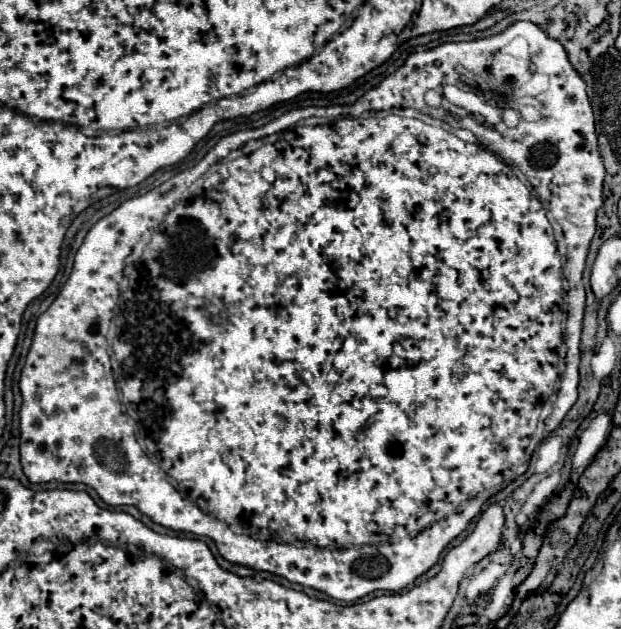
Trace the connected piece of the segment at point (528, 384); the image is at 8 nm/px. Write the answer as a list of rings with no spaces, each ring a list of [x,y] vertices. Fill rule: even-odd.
[[[513,22],[513,24],[511,24],[511,26],[509,26],[509,28],[505,28],[505,30],[503,30],[503,32],[501,32],[501,34],[495,34],[495,36],[491,36],[491,38],[479,38],[479,40],[471,40],[471,42],[445,42],[445,44],[439,44],[439,46],[435,46],[435,48],[431,48],[431,50],[425,50],[425,52],[413,52],[413,54],[411,54],[411,56],[409,56],[409,58],[407,58],[407,60],[405,60],[405,64],[403,64],[403,66],[401,66],[401,68],[399,68],[399,70],[395,70],[395,72],[393,72],[393,74],[391,74],[391,76],[387,76],[387,78],[385,78],[385,80],[383,80],[383,82],[381,82],[381,84],[379,84],[379,86],[375,86],[375,88],[373,88],[373,90],[369,90],[369,92],[365,92],[365,94],[363,94],[363,98],[361,98],[361,100],[359,100],[359,102],[357,102],[357,106],[355,106],[355,114],[361,114],[361,112],[371,112],[371,113],[370,113],[370,114],[368,114],[368,115],[365,115],[365,116],[363,116],[363,117],[360,117],[360,118],[355,118],[355,116],[345,116],[345,114],[341,114],[341,116],[340,116],[340,105],[330,105],[330,106],[326,106],[326,107],[316,107],[316,106],[315,106],[315,107],[314,107],[314,106],[309,106],[309,107],[304,107],[304,108],[297,108],[297,109],[293,109],[293,110],[291,110],[291,111],[289,111],[289,112],[286,112],[286,113],[285,113],[285,114],[283,114],[283,115],[281,115],[281,116],[280,116],[280,117],[278,117],[278,118],[277,118],[277,119],[275,119],[275,120],[274,120],[274,121],[271,121],[271,122],[269,122],[269,123],[267,123],[267,126],[262,126],[262,127],[259,127],[259,128],[255,128],[255,130],[240,130],[240,131],[237,131],[237,132],[233,132],[233,134],[229,134],[229,136],[225,136],[225,138],[223,138],[223,158],[227,158],[227,154],[229,154],[229,152],[231,152],[231,150],[237,150],[237,148],[241,148],[241,146],[243,146],[243,144],[245,144],[245,142],[249,142],[249,140],[269,140],[269,142],[263,142],[263,144],[261,144],[261,146],[259,146],[259,148],[257,148],[257,150],[255,150],[255,152],[253,152],[253,154],[247,154],[247,156],[241,156],[241,158],[235,158],[235,160],[223,160],[223,158],[221,158],[221,144],[215,144],[215,148],[211,148],[211,150],[209,150],[209,152],[207,152],[207,156],[205,156],[205,158],[203,158],[203,160],[201,160],[201,162],[199,162],[199,164],[197,164],[197,166],[193,166],[193,168],[189,168],[189,170],[183,170],[183,172],[179,172],[179,174],[175,174],[175,176],[173,176],[173,178],[171,178],[171,180],[167,180],[167,182],[165,182],[165,184],[161,184],[161,186],[159,186],[159,188],[155,188],[155,190],[151,190],[151,192],[147,192],[147,194],[143,194],[143,196],[135,196],[135,198],[129,198],[129,200],[125,200],[125,202],[123,202],[123,204],[121,204],[121,206],[119,206],[119,208],[115,208],[115,210],[113,210],[113,212],[111,212],[111,214],[107,214],[107,216],[103,216],[103,218],[101,218],[101,220],[99,220],[99,222],[97,222],[97,224],[93,224],[93,228],[91,228],[91,230],[89,230],[89,232],[87,232],[87,236],[85,236],[85,240],[83,240],[83,244],[81,244],[81,248],[79,248],[79,252],[77,252],[77,256],[75,256],[75,264],[73,264],[73,272],[71,272],[71,276],[69,276],[69,280],[67,280],[67,282],[65,282],[65,286],[63,286],[63,290],[61,290],[61,292],[59,292],[59,296],[57,296],[57,300],[53,300],[53,304],[51,304],[51,306],[49,306],[49,308],[47,308],[47,310],[45,310],[45,312],[43,312],[43,314],[41,314],[41,316],[39,316],[39,320],[37,320],[37,326],[35,326],[35,338],[33,338],[33,344],[31,344],[31,350],[29,350],[29,354],[27,354],[27,362],[25,362],[25,366],[23,366],[23,372],[21,372],[21,380],[19,380],[19,388],[21,388],[21,394],[23,394],[23,406],[21,406],[21,466],[23,466],[23,470],[25,470],[25,474],[27,474],[27,478],[29,478],[29,480],[31,480],[31,482],[33,482],[33,484],[41,484],[41,482],[51,482],[51,480],[57,480],[57,482],[81,482],[81,484],[89,484],[89,486],[91,486],[91,488],[95,488],[95,492],[97,492],[97,494],[99,494],[99,496],[101,496],[101,500],[103,500],[103,502],[107,502],[107,504],[111,504],[111,506],[123,506],[123,504],[131,504],[131,506],[137,506],[137,508],[139,508],[139,510],[141,510],[141,512],[143,512],[143,514],[147,514],[147,516],[149,516],[149,518],[151,518],[151,520],[153,520],[153,522],[157,522],[157,524],[161,524],[161,526],[165,526],[165,528],[171,528],[171,530],[183,530],[183,532],[191,532],[191,534],[197,534],[197,536],[207,536],[207,538],[211,538],[211,540],[213,540],[213,542],[215,542],[215,544],[217,544],[217,550],[219,550],[219,552],[221,552],[221,556],[223,556],[223,558],[225,558],[225,560],[229,560],[229,562],[233,562],[233,564],[243,564],[243,566],[249,566],[249,568],[255,568],[255,570],[265,570],[265,572],[269,572],[269,574],[277,574],[277,576],[283,576],[283,578],[287,578],[287,580],[289,580],[289,582],[295,582],[295,584],[301,584],[301,586],[307,586],[307,588],[313,588],[313,590],[319,590],[319,592],[323,592],[323,594],[327,594],[327,596],[329,596],[329,598],[333,598],[333,600],[343,600],[343,602],[353,602],[353,600],[359,600],[359,598],[363,598],[363,596],[367,596],[367,594],[371,594],[371,592],[373,592],[373,590],[391,590],[391,592],[397,592],[397,590],[401,590],[401,588],[405,588],[405,586],[409,586],[409,584],[413,584],[413,582],[415,582],[415,578],[419,578],[419,576],[421,576],[421,574],[425,574],[425,572],[427,572],[427,570],[429,570],[429,568],[431,568],[431,566],[435,566],[435,564],[437,564],[437,560],[439,560],[439,556],[441,556],[441,552],[443,552],[443,550],[445,550],[445,548],[447,548],[447,544],[449,544],[449,542],[451,542],[451,540],[455,540],[455,538],[457,538],[457,536],[459,536],[459,534],[461,534],[461,532],[463,532],[463,530],[465,530],[465,528],[467,528],[467,526],[469,526],[469,522],[471,522],[471,520],[473,520],[473,518],[475,518],[475,516],[477,516],[477,514],[479,514],[479,512],[481,512],[481,506],[483,506],[483,504],[485,504],[485,502],[487,502],[487,500],[489,500],[489,498],[491,498],[491,496],[493,496],[493,494],[497,494],[497,492],[499,492],[499,490],[501,490],[501,488],[503,488],[503,486],[507,486],[507,484],[509,484],[509,480],[513,480],[513,478],[517,478],[517,476],[521,476],[521,474],[525,474],[525,472],[527,472],[527,468],[529,468],[529,460],[531,460],[531,456],[533,456],[533,450],[535,450],[535,448],[537,448],[537,446],[539,446],[539,444],[541,444],[541,440],[543,440],[543,438],[547,438],[547,436],[549,436],[549,434],[551,434],[551,432],[555,432],[555,430],[557,430],[557,428],[559,428],[559,424],[561,424],[561,422],[563,422],[563,418],[565,418],[565,414],[567,414],[567,412],[569,412],[569,410],[571,410],[571,406],[573,406],[573,404],[575,404],[575,400],[577,400],[577,384],[579,384],[579,360],[581,360],[581,350],[579,350],[579,344],[581,344],[581,328],[583,328],[583,312],[585,312],[585,290],[583,290],[583,284],[581,284],[581,276],[583,276],[583,270],[585,270],[585,258],[587,258],[587,250],[589,250],[589,242],[591,242],[591,238],[593,238],[593,234],[595,234],[595,214],[597,214],[597,210],[599,210],[599,208],[601,208],[601,204],[603,204],[603,178],[605,178],[605,168],[603,168],[603,160],[601,160],[601,156],[599,156],[599,148],[597,148],[597,134],[595,134],[595,118],[593,118],[593,110],[591,110],[591,104],[589,104],[589,98],[587,98],[587,92],[585,92],[585,82],[583,82],[583,78],[581,78],[581,76],[579,76],[579,74],[577,74],[577,72],[575,72],[575,68],[573,68],[573,66],[571,66],[571,62],[569,62],[569,56],[567,56],[567,52],[565,52],[565,48],[563,48],[563,44],[561,44],[561,42],[559,42],[559,40],[555,40],[555,38],[549,38],[549,36],[547,36],[547,34],[545,34],[545,32],[543,32],[543,30],[541,30],[541,28],[539,28],[539,26],[535,26],[535,24],[533,24],[533,22]],[[517,36],[521,36],[521,38],[525,38],[525,40],[527,40],[527,44],[529,44],[529,54],[523,54],[523,50],[525,50],[525,46],[514,46],[514,50],[513,50],[513,51],[512,51],[512,54],[515,54],[515,56],[518,56],[518,57],[520,57],[520,56],[522,56],[522,57],[523,57],[523,55],[524,55],[524,57],[526,57],[526,58],[527,58],[527,56],[529,56],[529,58],[531,58],[531,64],[533,64],[533,66],[535,66],[535,70],[537,70],[537,72],[539,72],[539,74],[545,74],[545,76],[547,76],[547,88],[545,88],[545,92],[541,92],[541,94],[535,94],[535,96],[525,96],[525,104],[529,104],[529,105],[522,105],[522,104],[520,104],[520,103],[519,103],[519,102],[517,102],[517,101],[516,101],[516,100],[515,100],[515,101],[512,101],[512,100],[511,100],[511,101],[508,101],[508,102],[505,102],[505,103],[506,103],[506,104],[508,104],[508,106],[510,106],[510,107],[515,107],[515,109],[519,109],[519,110],[520,110],[520,111],[522,111],[522,110],[523,110],[523,108],[524,108],[524,107],[526,107],[526,106],[527,106],[527,107],[530,107],[530,109],[531,109],[531,108],[532,108],[532,107],[533,107],[533,106],[538,106],[538,107],[534,107],[534,108],[536,108],[536,109],[537,109],[537,110],[539,110],[539,112],[540,112],[540,113],[541,113],[541,115],[542,115],[542,117],[541,117],[541,118],[540,118],[540,119],[539,119],[539,120],[535,120],[535,121],[530,121],[530,120],[525,120],[525,119],[523,119],[523,118],[522,118],[522,114],[520,114],[520,122],[519,122],[519,123],[518,123],[518,125],[517,125],[517,126],[515,126],[515,128],[509,128],[509,126],[505,126],[505,123],[504,123],[504,122],[503,122],[503,121],[501,121],[501,122],[502,122],[502,123],[499,123],[499,124],[495,124],[495,126],[489,126],[489,124],[471,124],[471,126],[469,126],[469,128],[471,128],[471,130],[473,130],[473,132],[469,132],[469,130],[461,130],[461,128],[459,128],[459,118],[451,118],[451,116],[447,116],[447,114],[443,114],[443,112],[437,112],[437,110],[433,110],[433,108],[431,108],[431,106],[427,106],[427,104],[425,104],[425,100],[423,100],[423,96],[425,96],[425,92],[427,92],[427,90],[437,90],[437,92],[441,92],[441,90],[443,90],[443,86],[445,86],[445,84],[449,84],[449,80],[451,80],[451,76],[453,76],[453,72],[455,72],[455,66],[463,66],[463,68],[465,68],[465,70],[469,70],[469,72],[473,72],[473,74],[483,74],[483,80],[491,80],[491,76],[489,76],[489,66],[491,66],[491,56],[493,56],[493,54],[495,54],[495,52],[499,52],[499,50],[500,50],[500,49],[507,49],[507,47],[506,47],[506,46],[507,46],[507,44],[509,44],[509,42],[511,42],[511,40],[513,40],[513,38],[517,38]],[[418,110],[423,110],[423,112],[427,112],[427,114],[431,114],[431,116],[435,116],[435,118],[443,118],[443,120],[447,120],[447,122],[449,122],[449,124],[451,124],[451,126],[455,126],[455,128],[459,128],[459,130],[453,130],[453,134],[455,134],[455,136],[453,136],[453,134],[451,134],[451,132],[447,132],[447,130],[443,130],[443,128],[439,128],[439,126],[434,126],[434,125],[430,125],[430,124],[427,124],[427,123],[425,123],[425,122],[424,122],[424,121],[423,121],[423,116],[421,116],[421,114],[422,114],[422,115],[425,115],[425,114],[423,114],[423,113],[421,113],[421,112],[420,112],[420,111],[418,111]],[[131,262],[132,262],[132,263],[133,263],[133,272],[129,272],[129,276],[127,276],[127,274],[125,274],[125,282],[123,282],[123,284],[121,284],[121,298],[119,298],[119,282],[121,282],[121,281],[122,281],[122,280],[123,280],[123,278],[124,278],[124,268],[125,268],[125,267],[126,267],[126,266],[127,266],[127,265],[128,265],[128,264],[129,264],[129,263],[131,263]],[[189,290],[191,290],[191,292],[193,292],[193,298],[191,298],[191,308],[187,308],[187,294],[185,294],[185,292],[189,292]],[[115,300],[119,300],[119,304],[117,304],[117,318],[115,318],[115,326],[117,326],[117,338],[115,338],[115,340],[113,340],[113,354],[115,354],[115,358],[117,358],[117,360],[119,360],[119,362],[121,362],[121,370],[123,370],[123,372],[125,372],[125,376],[127,376],[127,378],[135,378],[135,380],[139,380],[139,382],[141,382],[141,384],[143,384],[143,386],[141,386],[141,392],[143,392],[143,394],[141,394],[141,402],[137,402],[137,404],[139,404],[139,406],[137,406],[137,408],[133,408],[133,410],[129,410],[129,408],[127,408],[127,414],[129,414],[129,416],[131,416],[131,418],[135,418],[135,422],[137,422],[137,424],[141,424],[141,428],[143,428],[143,433],[142,433],[142,431],[140,431],[140,433],[139,433],[139,432],[138,432],[138,431],[136,431],[136,430],[134,430],[134,434],[133,434],[133,428],[131,428],[131,424],[129,424],[129,422],[128,422],[128,417],[127,417],[127,415],[126,415],[126,414],[123,414],[123,412],[121,412],[121,402],[117,402],[117,400],[119,400],[119,392],[117,392],[117,386],[115,386],[115,380],[113,380],[113,372],[111,372],[111,360],[110,360],[110,355],[109,355],[109,353],[108,353],[108,352],[107,352],[107,351],[109,351],[109,350],[110,350],[110,346],[109,346],[109,347],[108,347],[108,348],[107,348],[107,328],[109,328],[109,322],[111,322],[111,314],[113,314],[113,308],[115,308]],[[231,524],[247,524],[247,526],[249,526],[249,530],[251,530],[251,532],[253,532],[253,534],[255,534],[255,536],[257,536],[257,538],[251,538],[251,536],[247,536],[247,534],[243,534],[243,536],[239,536],[239,534],[233,534],[233,532],[231,532],[231,528],[229,528],[229,526],[231,526]]]

